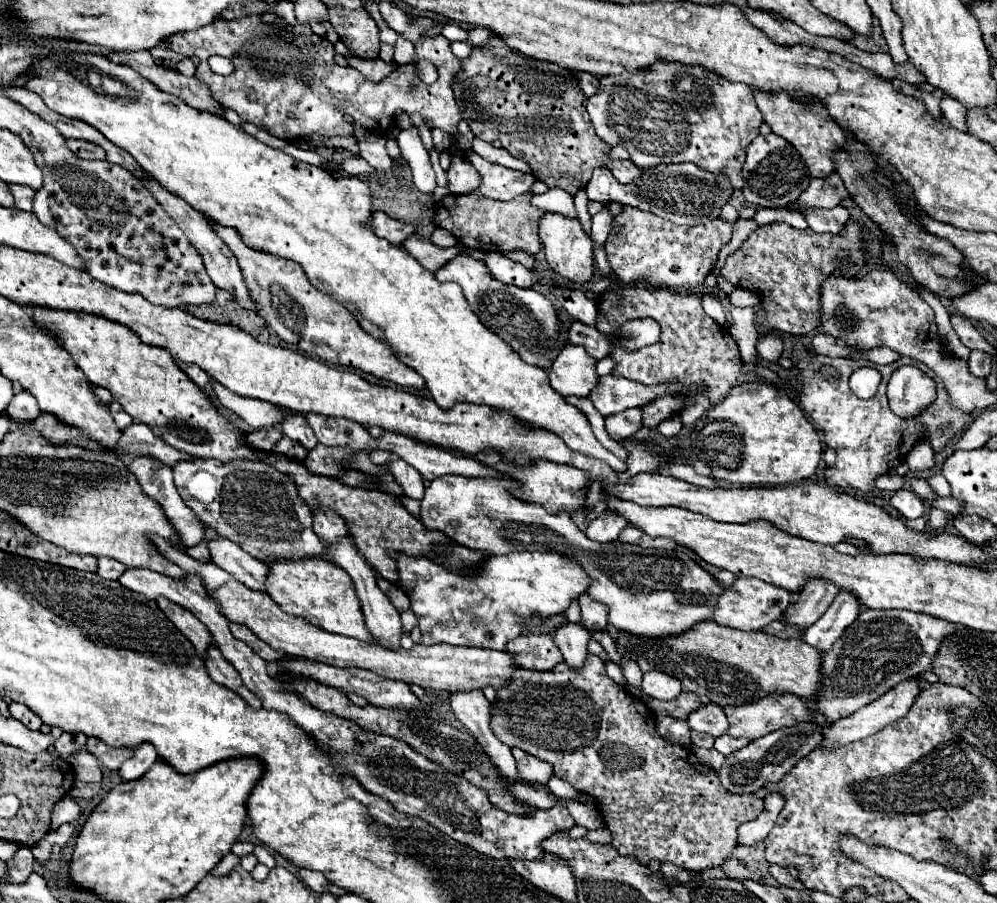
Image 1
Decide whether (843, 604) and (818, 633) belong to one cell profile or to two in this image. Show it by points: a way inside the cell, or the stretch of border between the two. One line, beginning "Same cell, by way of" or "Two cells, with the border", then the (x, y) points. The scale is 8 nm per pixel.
Same cell, by way of (833, 634), (819, 634)

